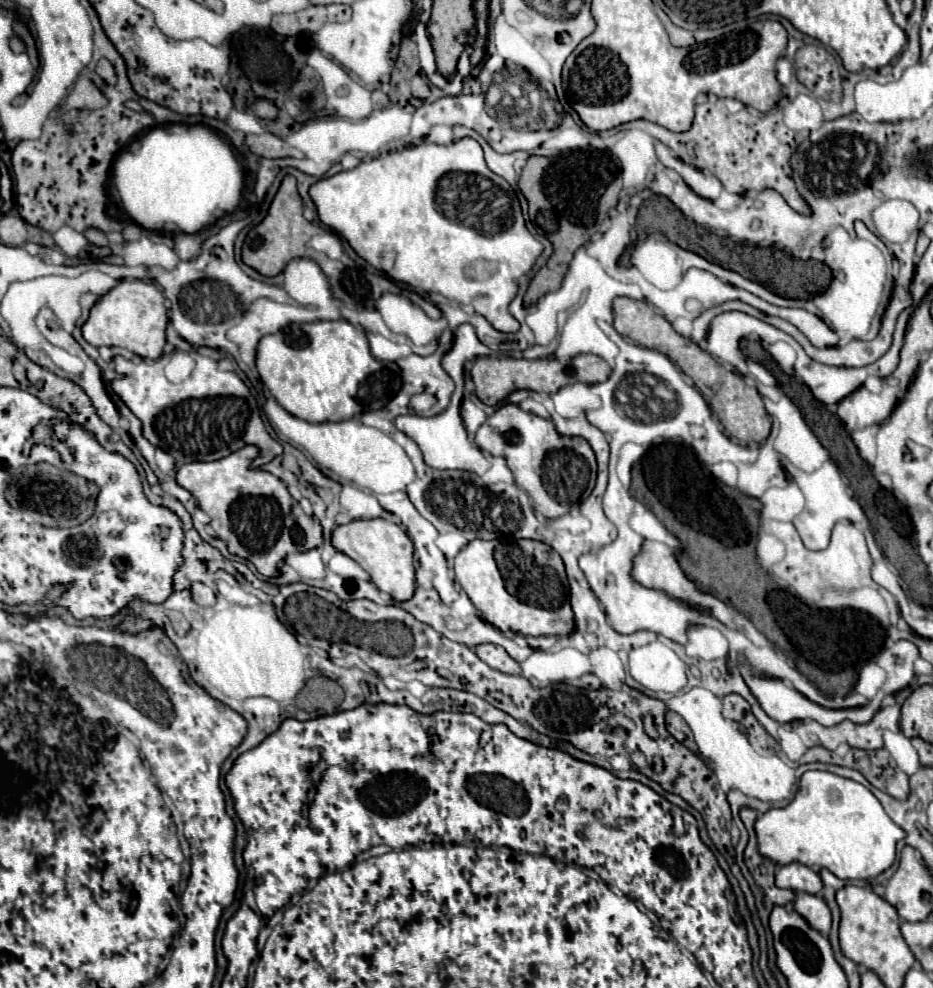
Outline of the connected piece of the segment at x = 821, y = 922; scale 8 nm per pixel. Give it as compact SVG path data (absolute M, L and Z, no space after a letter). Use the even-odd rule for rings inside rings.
M799 892L795 898L795 910L823 936L829 936L831 930L831 910L823 898Z

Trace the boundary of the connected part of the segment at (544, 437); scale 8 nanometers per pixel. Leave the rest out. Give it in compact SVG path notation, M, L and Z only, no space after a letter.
M505 404L491 414L477 430L475 442L481 450L507 460L515 484L529 492L535 502L535 510L545 518L569 514L595 488L597 462L589 442L579 436L561 436L553 428L551 418L535 416L515 404Z

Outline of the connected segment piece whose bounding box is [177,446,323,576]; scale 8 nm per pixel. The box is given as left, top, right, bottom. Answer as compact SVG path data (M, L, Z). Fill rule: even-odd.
M245 446L229 454L227 458L215 462L185 464L177 472L177 484L189 490L197 498L199 508L211 516L211 526L217 532L217 536L227 542L229 552L253 562L263 576L277 576L279 564L289 552L305 552L317 548L323 540L323 534L321 534L321 524L301 510L299 502L289 494L287 486L279 478L275 478L265 470L253 470L249 466L257 454L259 450L255 446Z

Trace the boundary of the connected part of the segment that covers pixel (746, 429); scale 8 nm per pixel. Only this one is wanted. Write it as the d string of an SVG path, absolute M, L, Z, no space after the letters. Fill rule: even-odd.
M615 298L613 314L615 314L613 326L621 336L627 336L645 348L653 348L669 356L687 376L691 376L695 388L705 396L711 410L717 414L719 422L731 436L739 438L741 442L763 442L769 436L771 418L765 412L763 400L759 392L753 386L749 386L739 372L735 376L733 370L727 370L725 366L721 366L709 352L701 350L689 338L683 338L681 334L677 334L663 316L659 316L655 310L649 308L647 302L639 302L631 298Z

